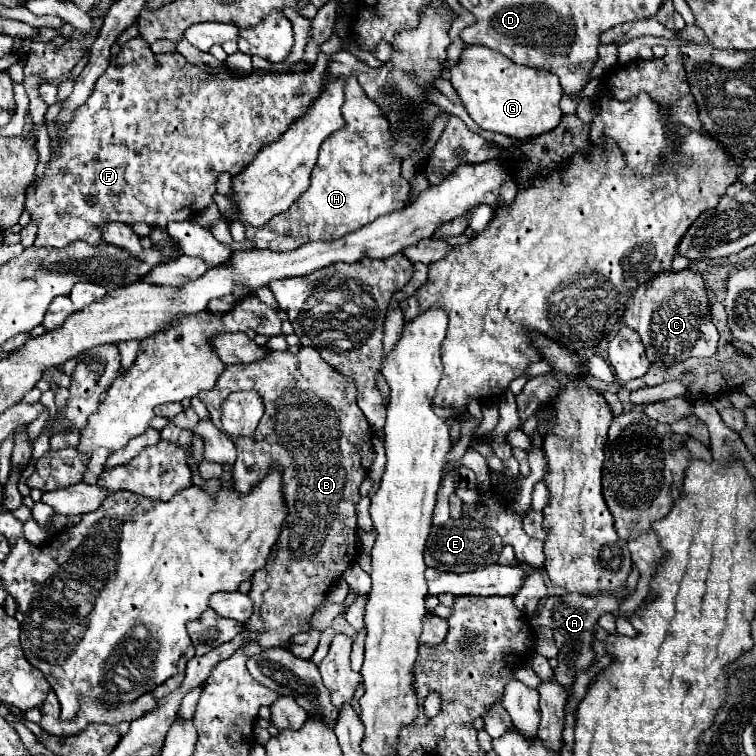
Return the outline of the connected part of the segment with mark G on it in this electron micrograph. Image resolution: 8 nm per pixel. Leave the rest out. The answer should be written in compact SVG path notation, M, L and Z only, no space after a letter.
M466 46L458 64L448 72L462 106L482 130L500 132L512 138L528 138L550 132L560 124L562 112L558 102L562 98L562 88L558 76L546 70L518 66L486 46Z

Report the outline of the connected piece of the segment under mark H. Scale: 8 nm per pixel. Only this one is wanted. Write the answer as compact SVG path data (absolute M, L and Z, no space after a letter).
M348 76L344 84L346 102L342 106L342 118L344 128L334 132L334 136L326 138L322 142L318 162L310 176L308 190L282 214L274 216L270 222L266 222L262 228L246 226L246 238L256 242L256 248L266 248L272 252L290 252L298 246L312 242L312 240L338 240L346 236L348 232L354 232L370 222L374 222L382 214L390 214L404 208L404 200L410 194L410 184L400 174L400 160L390 150L390 124L386 116L380 112L380 108L362 92L362 86L358 84L356 76Z

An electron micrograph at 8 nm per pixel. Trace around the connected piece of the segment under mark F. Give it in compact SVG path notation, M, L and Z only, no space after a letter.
M332 34L330 40L320 46L320 54L316 66L312 72L296 72L296 74L250 74L250 76L234 76L228 70L220 70L220 72L210 72L204 70L200 66L192 66L186 62L186 58L182 54L154 54L150 50L150 46L146 44L146 40L142 40L140 36L128 40L120 54L116 58L110 60L106 72L98 78L98 84L94 86L94 92L90 94L90 98L86 100L86 104L82 104L76 112L72 122L68 124L68 130L64 134L62 144L58 144L58 148L52 150L52 158L48 162L46 168L46 176L40 180L38 186L28 186L26 188L26 210L30 212L30 216L34 220L38 220L38 236L36 236L36 246L44 246L44 248L64 248L74 240L84 240L88 244L100 244L100 232L102 232L102 224L104 222L126 222L126 224L134 224L134 222L144 222L148 226L166 226L170 220L188 220L188 216L204 210L206 206L212 204L212 196L216 194L216 176L220 172L228 172L228 174L238 174L242 172L242 168L246 168L246 164L250 164L250 160L254 160L254 152L258 152L258 148L262 148L262 144L270 144L270 140L278 140L278 136L282 136L282 132L286 132L286 124L290 124L290 120L294 120L294 116L302 116L302 112L306 112L306 108L312 104L312 100L320 94L320 84L322 84L322 76L328 65L331 53L334 51L332 45L338 45L338 51L342 49L343 41L336 34Z

